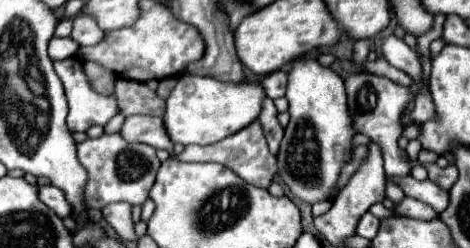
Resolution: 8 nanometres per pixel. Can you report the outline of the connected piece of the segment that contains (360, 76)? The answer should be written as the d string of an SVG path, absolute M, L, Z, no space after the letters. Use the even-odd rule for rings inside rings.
M356 72L350 78L344 80L346 84L346 96L348 96L348 110L352 116L352 128L358 134L368 136L376 144L380 144L382 154L384 154L384 164L390 164L386 170L386 176L408 176L410 174L410 158L404 150L398 148L398 138L402 134L402 112L410 104L410 94L408 88L394 84L392 80L366 74L366 72Z

